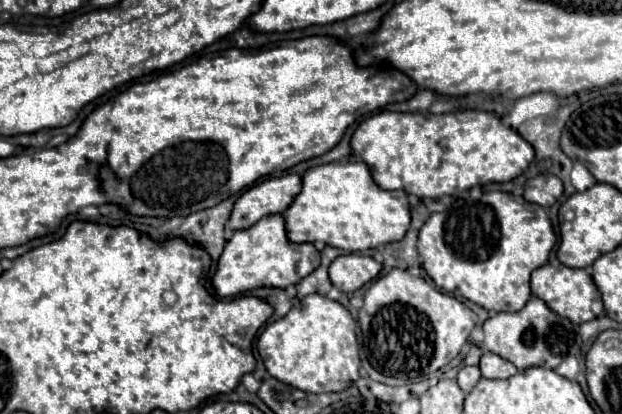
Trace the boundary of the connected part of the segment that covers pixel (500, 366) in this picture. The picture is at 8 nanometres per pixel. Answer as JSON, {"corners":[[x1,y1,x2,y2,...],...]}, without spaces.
{"corners":[[483,353,479,369,481,369,483,377,487,377,487,379,509,379,517,373,517,367,511,361,503,359,495,353]]}

